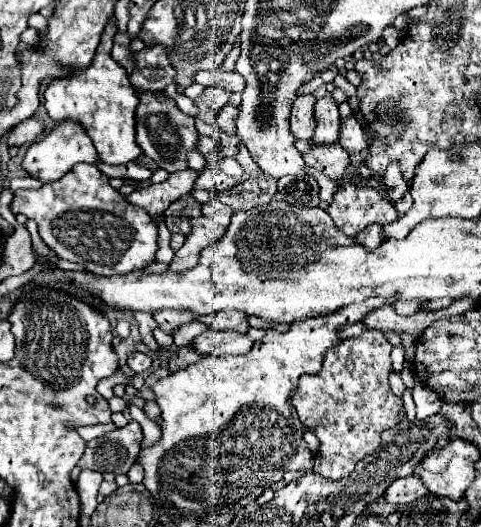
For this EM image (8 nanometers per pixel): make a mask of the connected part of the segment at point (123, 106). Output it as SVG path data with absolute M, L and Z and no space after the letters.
M111 17L101 35L101 43L97 47L93 63L85 69L71 71L61 79L53 79L47 85L43 97L45 97L45 109L55 121L75 119L83 123L103 163L121 165L137 159L143 151L135 141L135 109L139 99L135 95L133 85L127 79L127 73L111 57L111 43L115 33L117 33L117 21Z

